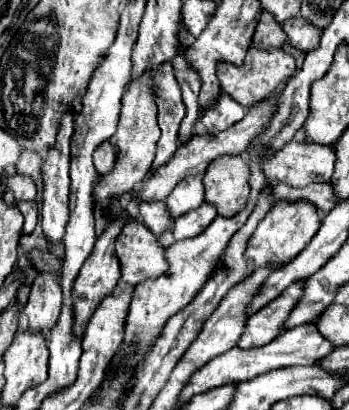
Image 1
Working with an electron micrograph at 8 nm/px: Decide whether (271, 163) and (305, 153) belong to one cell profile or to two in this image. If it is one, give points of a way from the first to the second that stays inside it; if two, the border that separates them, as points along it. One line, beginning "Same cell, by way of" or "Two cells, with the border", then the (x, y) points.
Same cell, by way of (283, 155)

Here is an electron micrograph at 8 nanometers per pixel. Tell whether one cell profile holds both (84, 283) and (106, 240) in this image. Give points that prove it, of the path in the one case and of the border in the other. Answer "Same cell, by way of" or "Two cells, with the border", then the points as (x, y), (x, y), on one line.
Same cell, by way of (99, 259)

